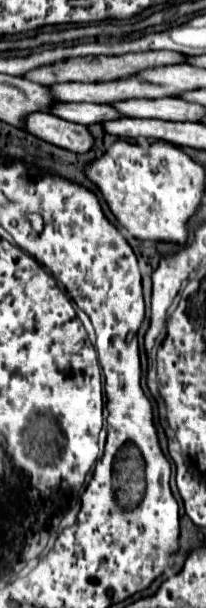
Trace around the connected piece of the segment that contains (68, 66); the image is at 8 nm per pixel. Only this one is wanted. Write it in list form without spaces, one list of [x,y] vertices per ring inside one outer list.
[[[146,52],[146,54],[124,54],[120,58],[78,58],[74,62],[62,62],[62,64],[54,64],[54,66],[44,66],[38,70],[32,70],[30,74],[26,74],[24,78],[38,82],[38,84],[60,84],[60,82],[112,82],[112,80],[120,80],[120,78],[128,78],[134,76],[142,70],[148,68],[158,68],[158,66],[172,66],[172,64],[184,64],[186,58],[178,52]]]

